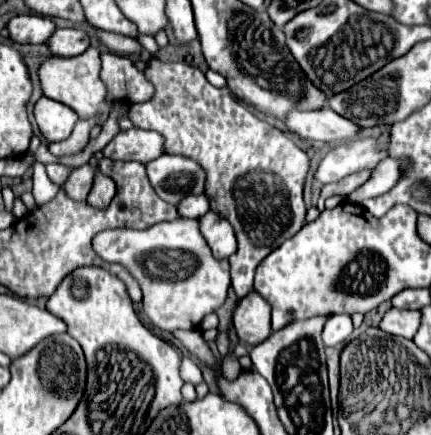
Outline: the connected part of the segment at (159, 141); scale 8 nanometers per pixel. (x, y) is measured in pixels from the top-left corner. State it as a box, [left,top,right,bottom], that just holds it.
[103,128,165,162]

